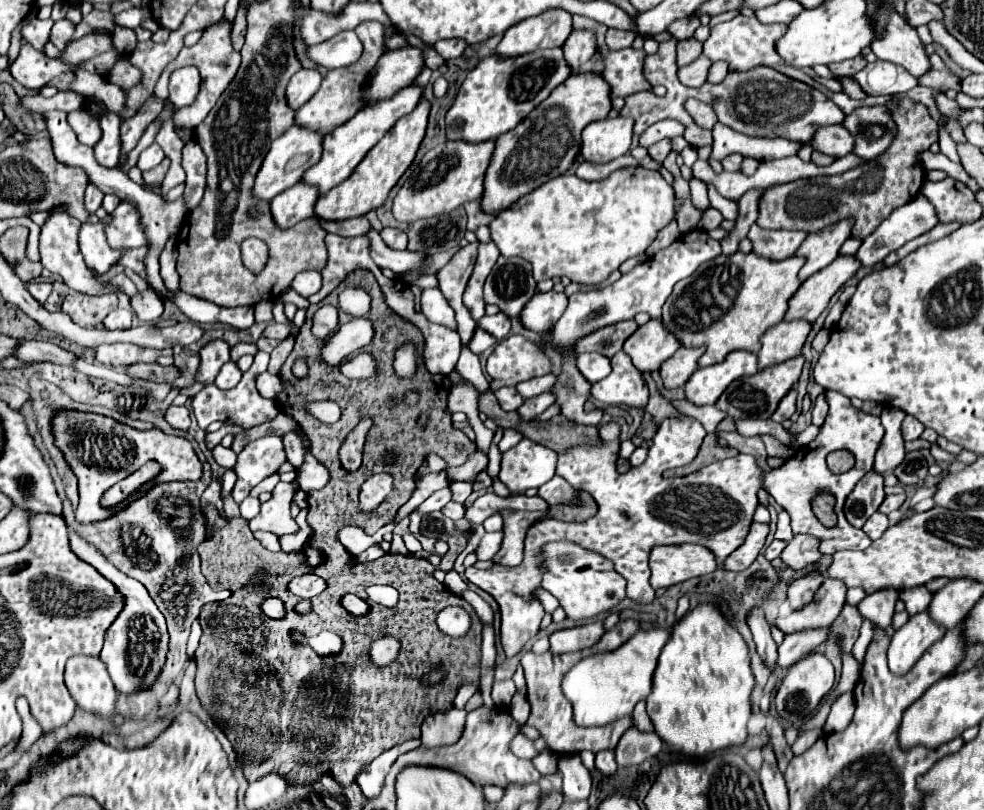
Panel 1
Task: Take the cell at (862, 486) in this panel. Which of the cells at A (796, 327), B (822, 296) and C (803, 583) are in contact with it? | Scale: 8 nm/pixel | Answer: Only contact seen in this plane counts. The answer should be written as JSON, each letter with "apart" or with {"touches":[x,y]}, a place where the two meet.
{"A":"apart","B":"apart","C":"apart"}

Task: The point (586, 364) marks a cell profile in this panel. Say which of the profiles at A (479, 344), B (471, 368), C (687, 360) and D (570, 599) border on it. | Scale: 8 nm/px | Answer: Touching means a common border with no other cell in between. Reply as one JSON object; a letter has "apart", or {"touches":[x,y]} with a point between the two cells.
{"A":"apart","B":"apart","C":"apart","D":"apart"}

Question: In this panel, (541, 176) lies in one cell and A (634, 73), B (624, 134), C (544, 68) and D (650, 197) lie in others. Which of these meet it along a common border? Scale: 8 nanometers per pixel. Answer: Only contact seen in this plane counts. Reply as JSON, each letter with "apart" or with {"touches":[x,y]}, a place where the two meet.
{"A":{"touches":[607,85]},"B":{"touches":[584,128]},"C":{"touches":[536,106]},"D":{"touches":[529,193]}}

